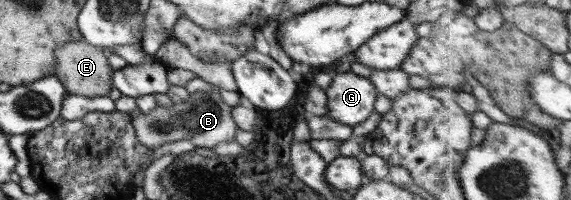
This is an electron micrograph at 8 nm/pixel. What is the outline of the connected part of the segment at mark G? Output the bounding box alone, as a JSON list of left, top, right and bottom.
[323,70,377,127]

